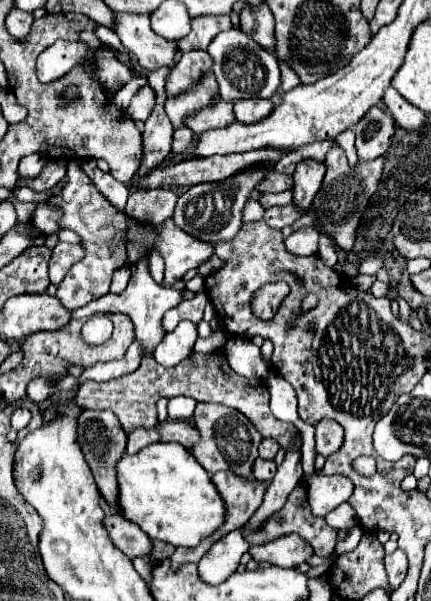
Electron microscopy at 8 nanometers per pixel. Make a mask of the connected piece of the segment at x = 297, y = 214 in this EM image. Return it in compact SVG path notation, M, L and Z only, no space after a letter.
M294 204L290 206L272 206L266 210L264 214L264 220L268 226L276 228L276 230L282 230L286 226L292 226L296 220L300 220L306 212L300 212Z

